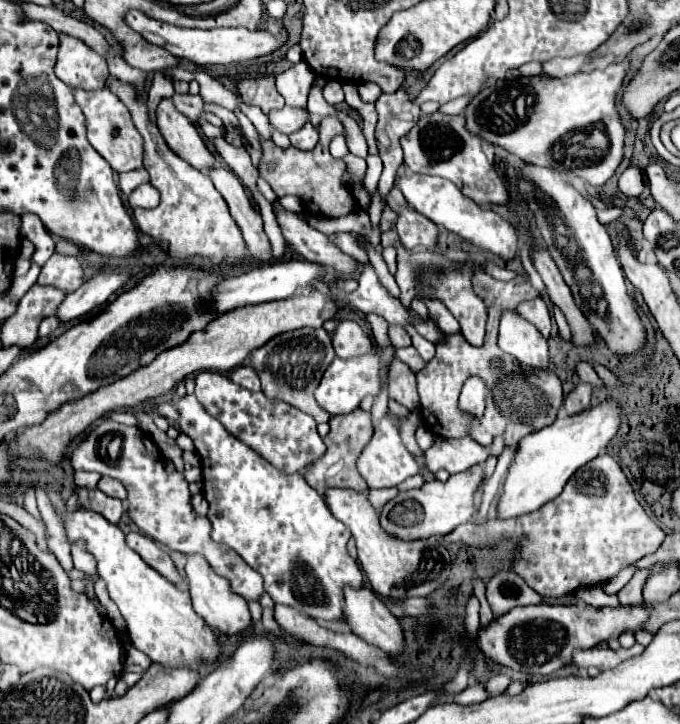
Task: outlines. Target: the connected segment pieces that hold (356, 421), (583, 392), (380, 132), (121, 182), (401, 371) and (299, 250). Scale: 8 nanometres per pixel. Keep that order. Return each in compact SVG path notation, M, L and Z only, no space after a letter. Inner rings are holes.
M358 408L358 410L354 410L354 412L346 414L346 416L332 416L328 424L330 424L330 432L324 436L326 452L324 452L322 458L318 458L318 462L312 462L310 466L306 466L306 470L304 470L306 482L314 490L318 490L318 494L322 494L322 496L324 496L324 488L328 488L328 486L366 490L366 482L358 474L356 462L358 462L362 450L366 448L366 444L372 438L372 420L370 420L370 414L362 412Z
M578 382L574 386L574 390L566 396L564 406L566 406L568 414L578 414L578 412L586 410L590 406L590 402L592 402L592 386L586 382Z
M406 88L396 90L394 94L382 94L376 100L376 110L378 110L378 126L376 126L376 144L378 144L378 154L384 162L384 170L380 176L380 184L378 190L382 194L382 198L386 198L386 194L390 192L396 172L402 166L402 148L400 148L400 136L404 136L420 118L420 108L414 104L414 100L408 96Z
M144 168L132 170L132 172L122 172L118 174L118 188L128 196L136 186L148 182L148 172Z
M392 362L390 378L388 378L388 394L392 400L400 402L408 410L418 410L418 392L416 392L416 378L406 364Z
M280 200L272 202L276 220L280 224L282 236L286 240L286 246L292 248L298 256L310 260L310 262L320 262L326 268L338 272L338 274L352 274L356 268L356 260L342 254L326 234L318 232L312 228L306 220L302 220L298 214L286 210Z

